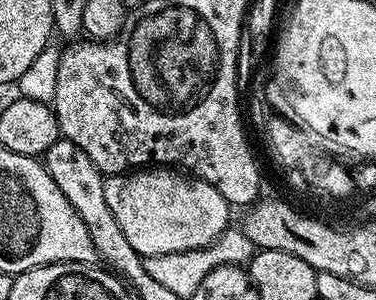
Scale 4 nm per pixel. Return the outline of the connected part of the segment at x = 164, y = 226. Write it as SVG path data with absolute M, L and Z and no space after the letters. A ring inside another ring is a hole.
M135 168L125 174L112 174L106 178L104 184L104 197L108 200L108 208L112 208L112 216L116 216L116 224L120 224L120 232L124 232L124 237L136 252L141 254L143 259L152 256L164 256L165 254L175 254L176 252L192 252L205 246L210 246L219 236L231 225L230 213L232 207L226 202L224 196L212 186L200 178L195 178L186 172L179 172L174 168Z

